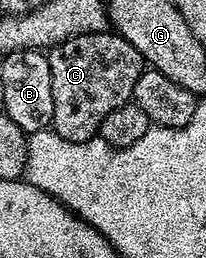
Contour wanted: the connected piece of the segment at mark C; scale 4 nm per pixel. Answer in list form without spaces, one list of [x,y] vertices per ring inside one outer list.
[[[113,30],[89,32],[68,38],[48,52],[52,74],[52,131],[68,142],[84,142],[98,136],[98,128],[120,106],[131,103],[136,82],[144,71],[136,46]]]

